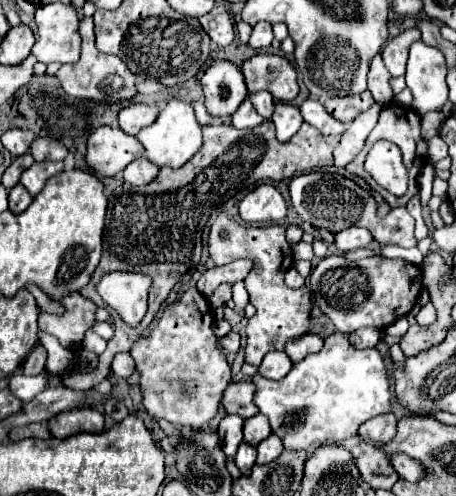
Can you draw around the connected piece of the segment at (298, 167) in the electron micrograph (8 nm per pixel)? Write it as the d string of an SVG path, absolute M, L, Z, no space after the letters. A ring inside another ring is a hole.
M266 120L252 130L236 130L228 124L212 124L202 128L202 150L198 150L182 168L160 168L158 178L146 186L126 186L118 188L108 196L106 210L106 226L104 226L104 248L102 260L92 274L90 284L80 294L92 300L102 308L102 298L96 292L98 280L110 270L134 270L152 278L148 312L142 318L138 328L130 328L122 320L114 320L116 332L108 342L108 348L100 356L100 364L94 372L70 372L64 374L65 386L87 391L100 384L110 374L112 358L118 352L128 352L132 344L140 338L146 326L156 316L158 308L170 294L172 286L180 280L184 272L194 268L200 262L202 252L202 230L210 214L232 198L240 188L248 184L256 184L262 180L284 180L294 178L298 174L310 172L314 168L326 168L334 164L332 150L340 142L340 136L322 136L310 124L302 124L302 128L294 134L294 138L286 144L276 140L274 122Z

